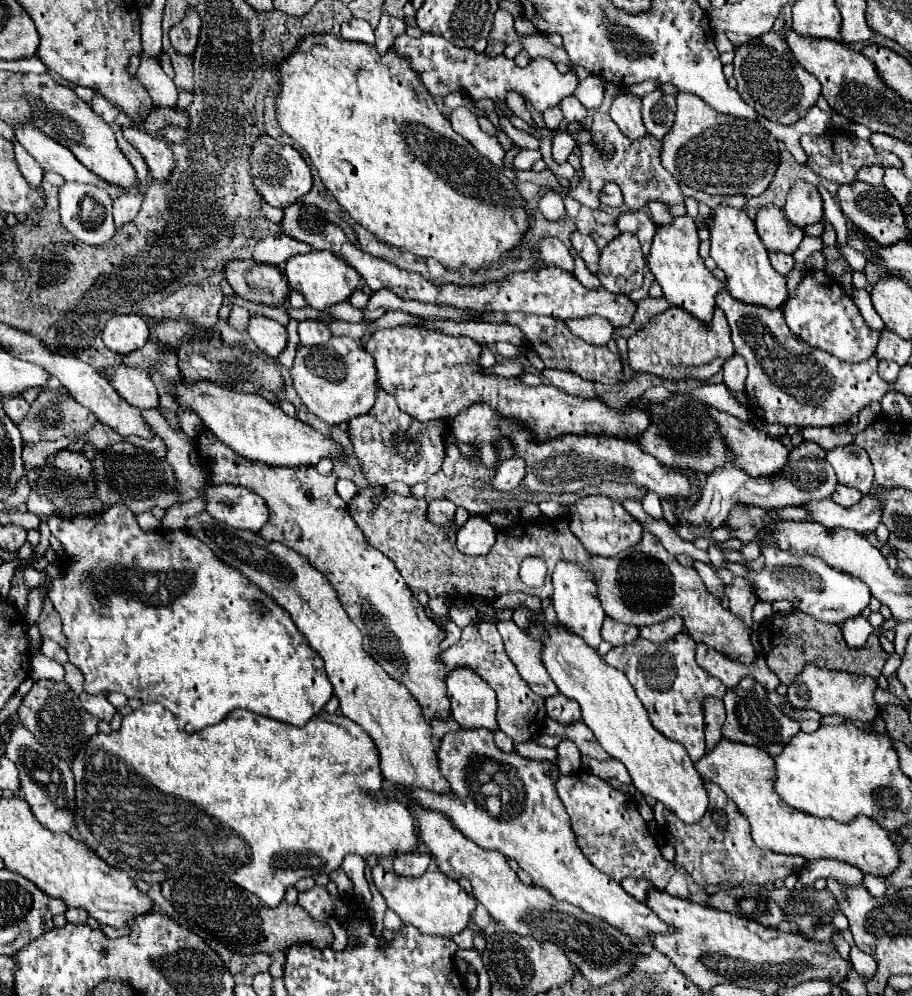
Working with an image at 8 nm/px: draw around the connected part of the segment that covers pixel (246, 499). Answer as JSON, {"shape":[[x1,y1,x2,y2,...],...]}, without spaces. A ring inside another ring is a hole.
{"shape":[[206,482,200,498,206,502,206,512,212,518,234,528,258,532,268,520,266,502,246,488,230,484,210,486]]}

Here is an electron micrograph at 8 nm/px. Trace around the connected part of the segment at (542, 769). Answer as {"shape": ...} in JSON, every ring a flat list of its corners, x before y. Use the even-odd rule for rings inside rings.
{"shape":[[458,730,450,732,442,738,442,746,438,750,440,758,440,772,450,782,452,794,434,794,426,790,412,790,410,796,420,802,424,808,440,810,446,814,452,824,472,842,476,842,480,848,502,852,506,858,514,858,518,866,528,872,536,886,548,890,556,900,570,902,578,908,582,908,586,914,602,918,610,926,622,930,626,936,644,940,652,934,666,934,674,932,668,924,664,924,644,902,638,902,632,898,620,882,612,880,608,874,602,874,596,866,592,866,586,856,580,852,570,818,562,806,562,800,556,794,556,780,560,776,558,766,554,762,538,762,524,756,518,756,516,752,502,752,496,748,492,732,490,730]]}

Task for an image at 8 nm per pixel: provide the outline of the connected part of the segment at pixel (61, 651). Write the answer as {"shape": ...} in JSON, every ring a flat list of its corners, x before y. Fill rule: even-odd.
{"shape":[[50,639,43,640,41,650,44,655,62,665,68,661,66,650,62,646,58,646,57,642,52,642]]}

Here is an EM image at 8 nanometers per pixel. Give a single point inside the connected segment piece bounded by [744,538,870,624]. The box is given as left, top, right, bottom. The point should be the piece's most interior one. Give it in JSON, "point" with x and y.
{"point":[830,595]}

